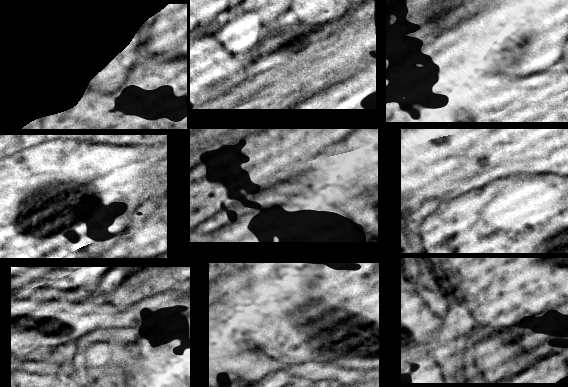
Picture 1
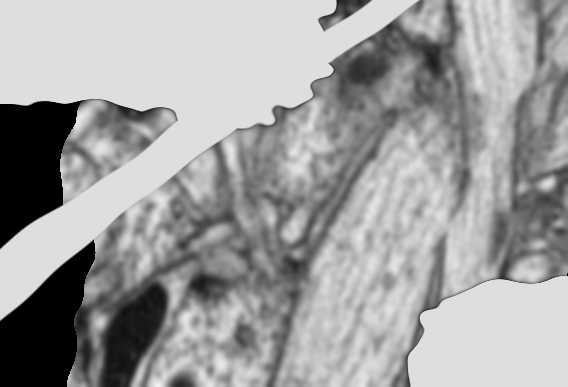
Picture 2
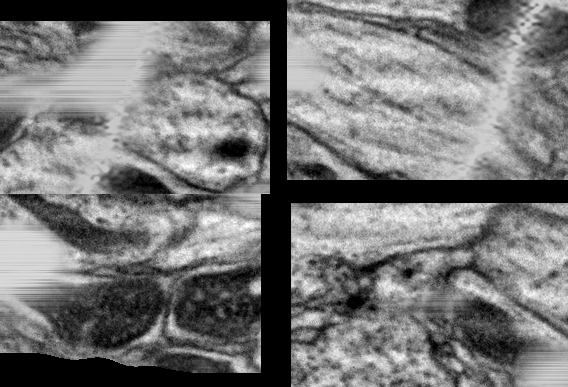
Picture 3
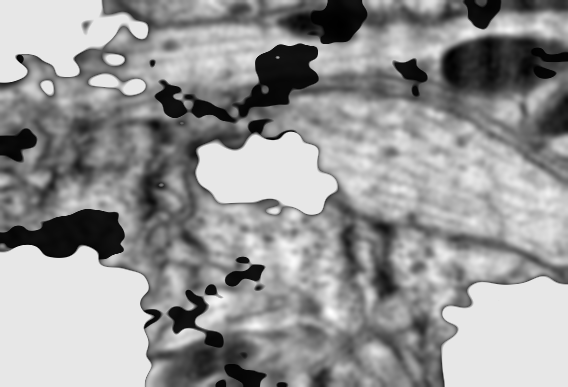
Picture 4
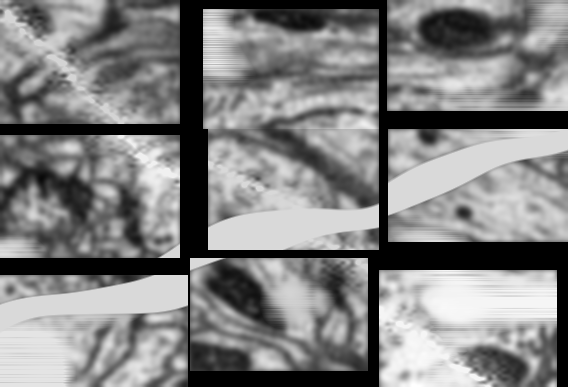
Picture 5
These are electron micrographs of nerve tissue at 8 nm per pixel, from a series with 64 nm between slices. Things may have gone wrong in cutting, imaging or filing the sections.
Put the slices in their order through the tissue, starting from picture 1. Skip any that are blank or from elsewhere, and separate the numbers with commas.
1, 5, 4, 2, 3

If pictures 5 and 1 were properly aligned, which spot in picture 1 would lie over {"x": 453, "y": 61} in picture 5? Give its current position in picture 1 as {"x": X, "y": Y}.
{"x": 471, "y": 29}

